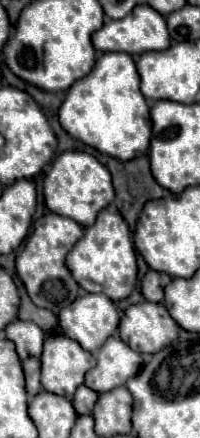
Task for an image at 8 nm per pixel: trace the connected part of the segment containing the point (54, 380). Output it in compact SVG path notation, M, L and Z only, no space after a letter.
M49 334L41 356L41 384L47 392L73 398L93 360L87 350L63 334Z

